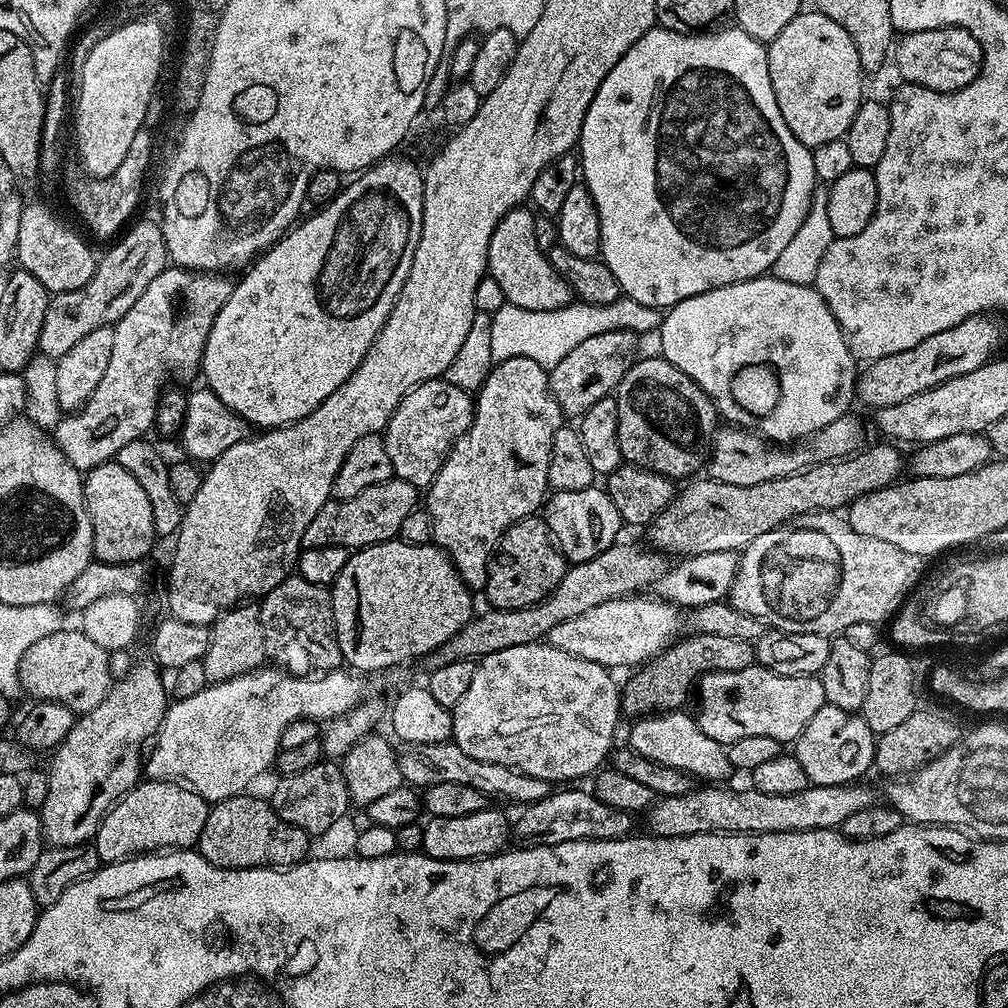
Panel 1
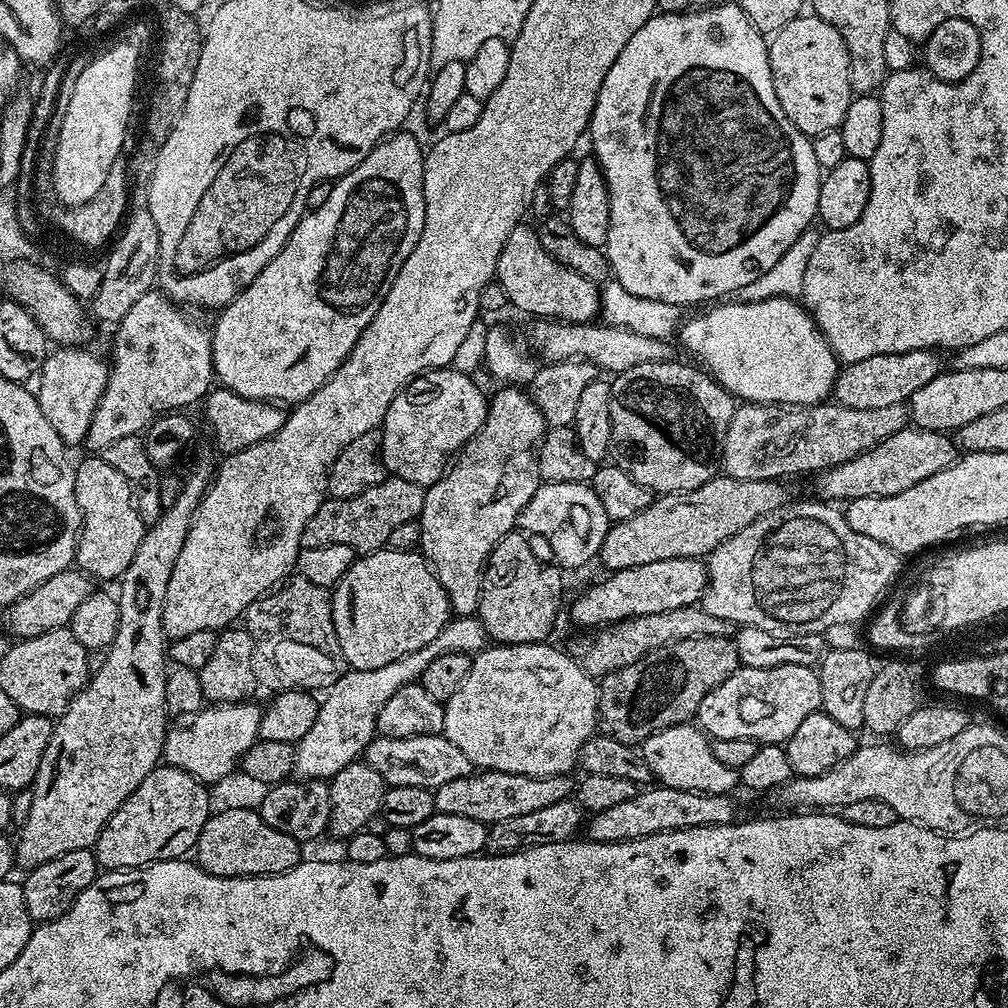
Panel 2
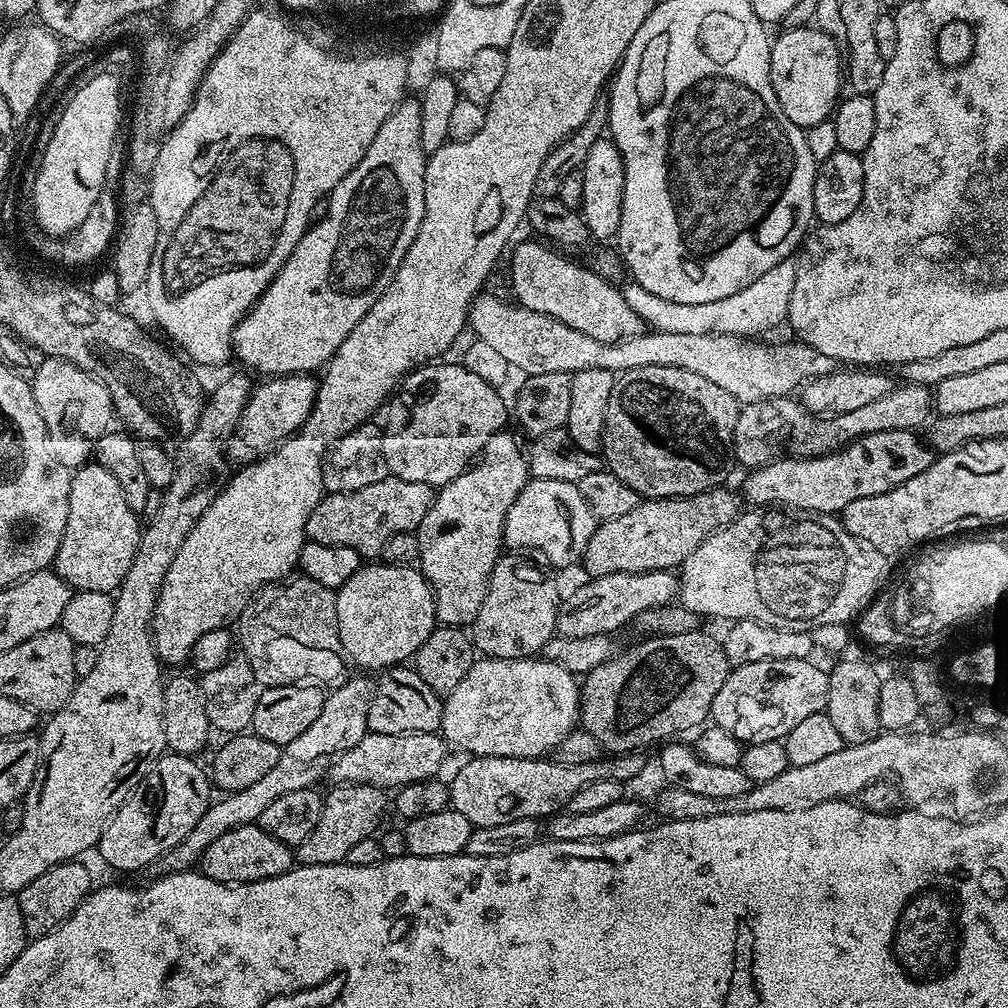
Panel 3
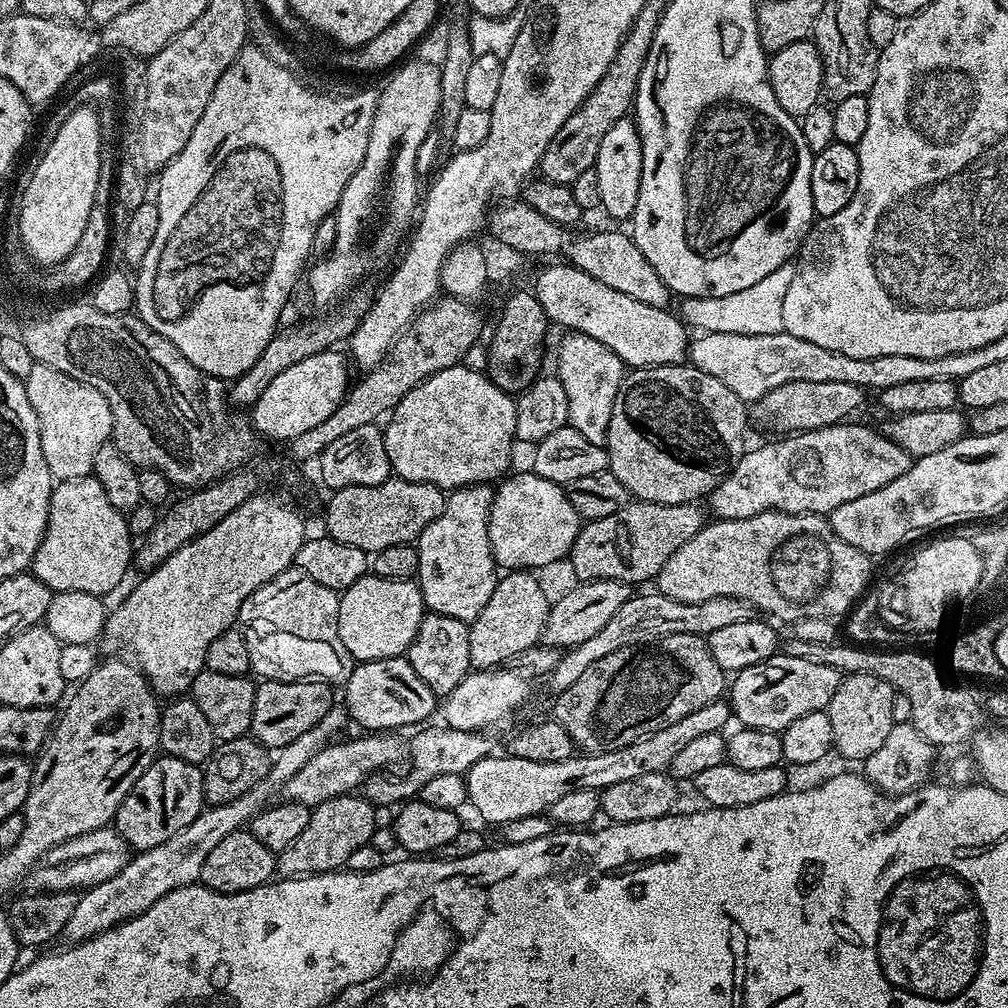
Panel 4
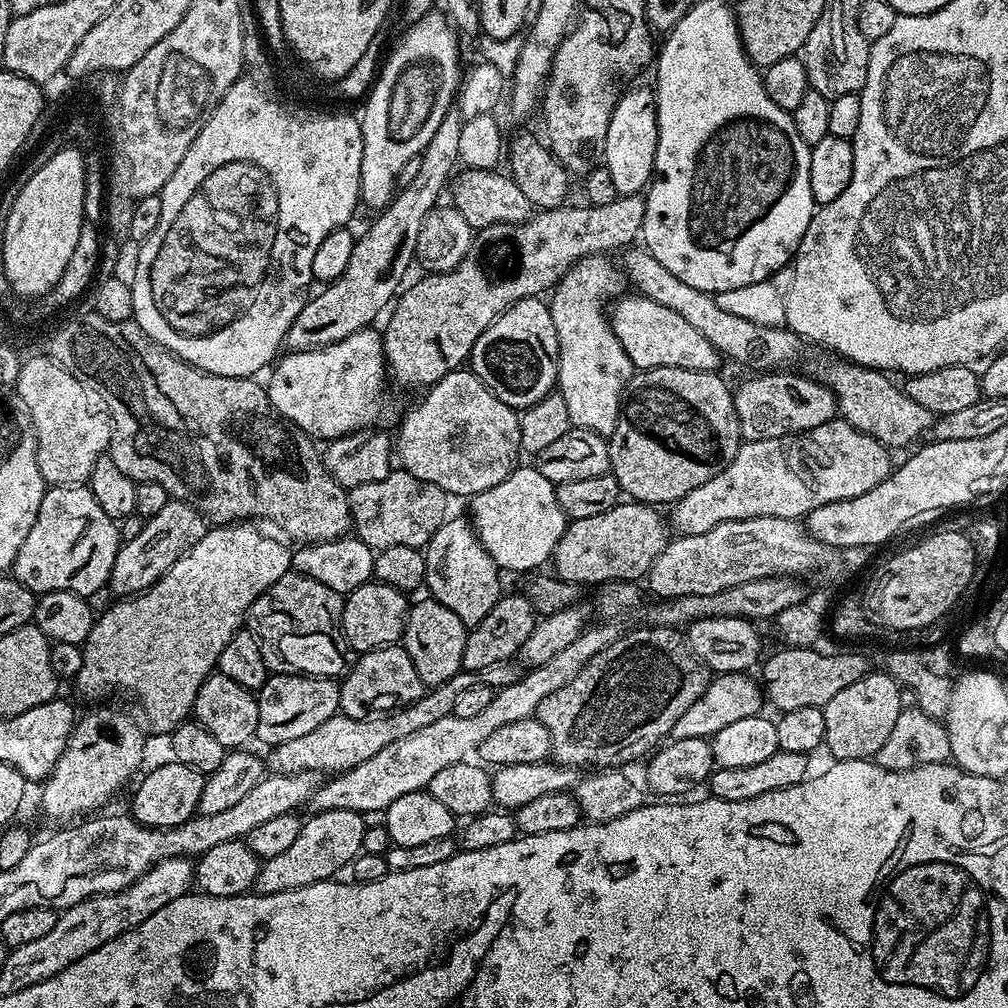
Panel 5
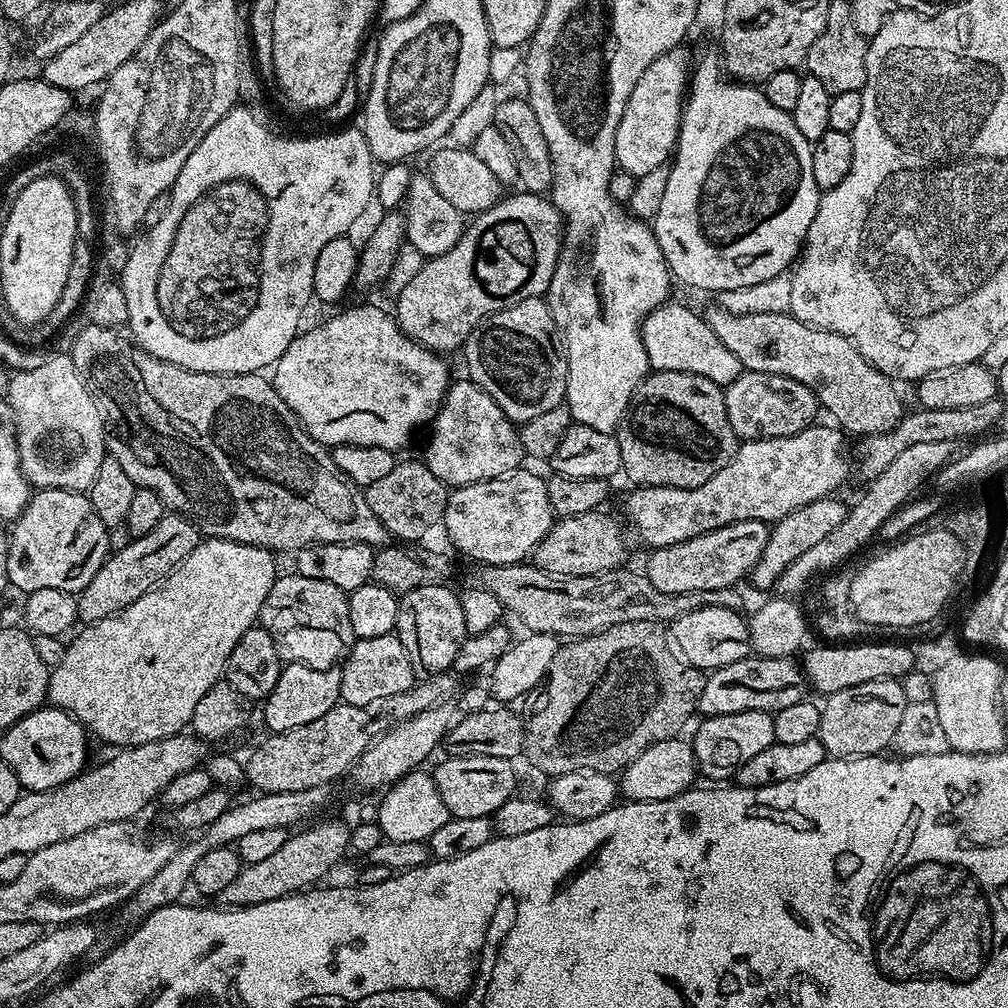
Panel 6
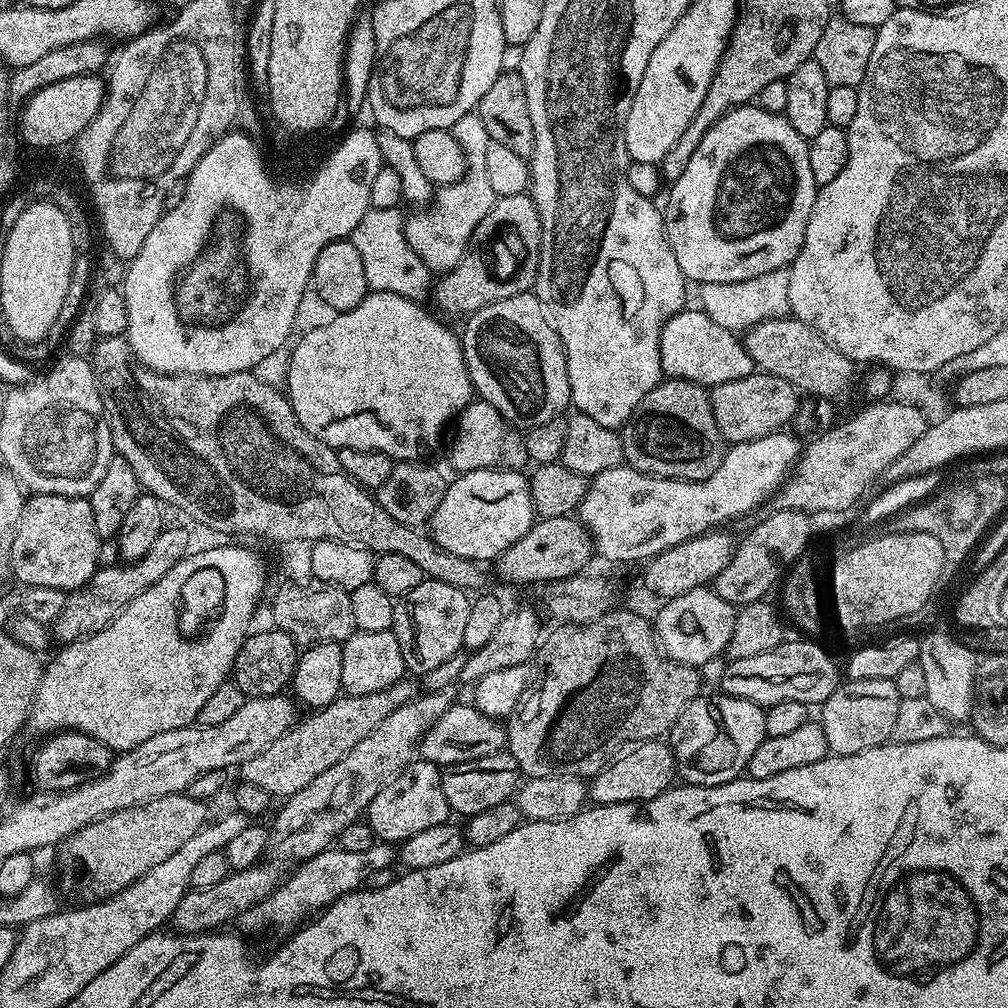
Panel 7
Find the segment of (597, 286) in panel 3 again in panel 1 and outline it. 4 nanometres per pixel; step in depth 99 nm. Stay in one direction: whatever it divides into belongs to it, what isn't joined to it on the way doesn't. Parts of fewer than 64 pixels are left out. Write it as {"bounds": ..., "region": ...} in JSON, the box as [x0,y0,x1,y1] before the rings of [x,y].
{"bounds":[487,206,574,310],"region":[[[528,206],[510,210],[498,222],[490,238],[487,275],[502,286],[505,301],[522,306],[522,310],[558,310],[574,300],[571,286],[557,274],[538,242],[534,242],[534,212]]]}

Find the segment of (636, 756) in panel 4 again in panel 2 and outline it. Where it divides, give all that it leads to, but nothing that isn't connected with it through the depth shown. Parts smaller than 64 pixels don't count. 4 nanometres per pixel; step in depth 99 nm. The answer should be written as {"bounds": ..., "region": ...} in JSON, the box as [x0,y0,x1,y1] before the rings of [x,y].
{"bounds":[435,771,574,826],"region":[[[473,771],[466,778],[454,778],[454,782],[446,782],[441,788],[435,789],[436,811],[442,814],[462,814],[466,818],[474,818],[489,826],[506,818],[518,818],[518,814],[530,814],[533,810],[543,810],[546,806],[554,806],[554,802],[569,799],[574,792],[574,780],[571,775],[563,776],[523,776],[509,772]]]}

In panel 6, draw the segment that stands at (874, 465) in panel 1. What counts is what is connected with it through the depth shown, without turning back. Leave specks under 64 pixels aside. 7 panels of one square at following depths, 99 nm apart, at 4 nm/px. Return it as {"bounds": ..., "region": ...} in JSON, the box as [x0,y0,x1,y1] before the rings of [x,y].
{"bounds":[534,510,628,576],"region":[[[604,510],[559,517],[552,528],[536,547],[534,563],[536,567],[550,574],[563,576],[593,576],[625,567],[624,555],[628,544],[624,541],[624,532],[620,524]]]}

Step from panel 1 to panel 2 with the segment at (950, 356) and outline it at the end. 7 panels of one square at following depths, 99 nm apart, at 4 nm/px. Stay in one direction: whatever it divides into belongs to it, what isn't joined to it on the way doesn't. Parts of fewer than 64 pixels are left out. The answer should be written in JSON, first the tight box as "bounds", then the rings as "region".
{"bounds":[835,348,942,410],"region":[[[923,348],[902,354],[874,354],[874,358],[862,358],[862,362],[844,364],[836,376],[835,403],[850,406],[850,410],[878,410],[882,406],[904,404],[914,390],[922,390],[926,382],[942,371],[940,356],[939,351]]]}

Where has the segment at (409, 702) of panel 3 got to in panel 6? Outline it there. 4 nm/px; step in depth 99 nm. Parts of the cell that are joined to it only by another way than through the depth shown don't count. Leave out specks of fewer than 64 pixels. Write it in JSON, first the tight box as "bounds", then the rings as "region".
{"bounds":[340,635,418,706],"region":[[[399,635],[357,639],[348,650],[348,659],[340,668],[340,699],[350,706],[370,706],[370,702],[394,698],[394,694],[402,694],[402,690],[410,690],[410,686],[417,683],[418,675],[416,676],[415,671],[417,672],[417,669],[414,667],[412,653],[408,651],[407,643]]]}

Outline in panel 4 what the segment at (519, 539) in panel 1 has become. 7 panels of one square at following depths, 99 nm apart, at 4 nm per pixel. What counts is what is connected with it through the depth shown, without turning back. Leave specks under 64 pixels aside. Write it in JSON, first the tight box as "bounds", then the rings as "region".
{"bounds":[468,570,550,670],"region":[[[512,570],[501,575],[494,586],[494,594],[490,594],[490,602],[486,602],[482,614],[478,614],[478,618],[468,624],[470,662],[473,669],[487,670],[507,665],[514,658],[514,654],[522,654],[522,650],[530,650],[535,644],[541,643],[550,607],[550,596],[548,600],[543,586],[532,576],[535,575],[528,570]]]}

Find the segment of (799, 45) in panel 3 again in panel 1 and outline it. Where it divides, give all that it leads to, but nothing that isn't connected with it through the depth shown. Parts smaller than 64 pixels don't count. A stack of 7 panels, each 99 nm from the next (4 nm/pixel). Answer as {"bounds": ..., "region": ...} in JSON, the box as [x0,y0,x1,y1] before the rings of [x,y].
{"bounds":[766,10,866,149],"region":[[[802,10],[778,38],[767,41],[766,47],[770,86],[790,134],[811,149],[822,146],[822,142],[845,139],[866,96],[866,73],[858,62],[858,50],[854,50],[850,34],[826,14]]]}

